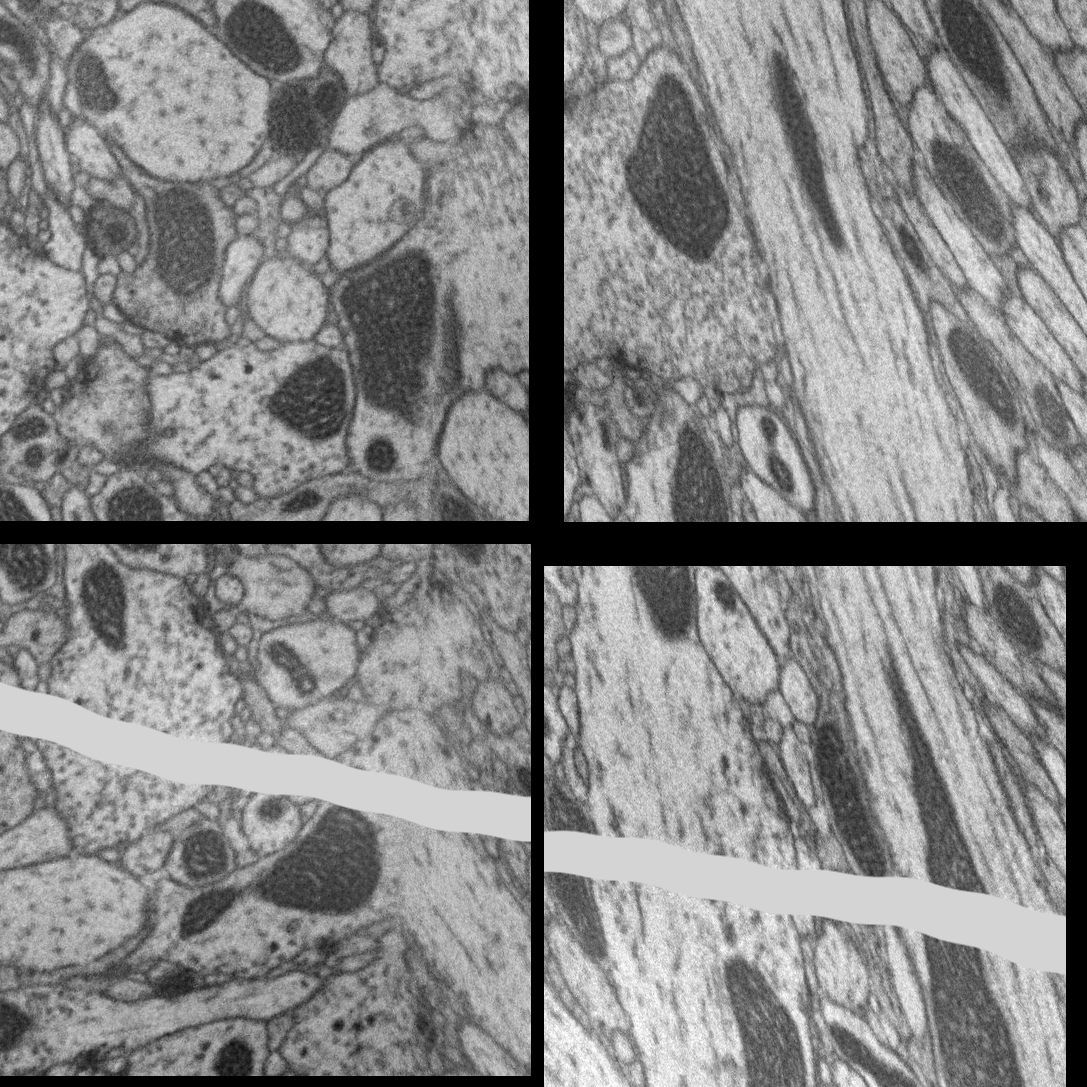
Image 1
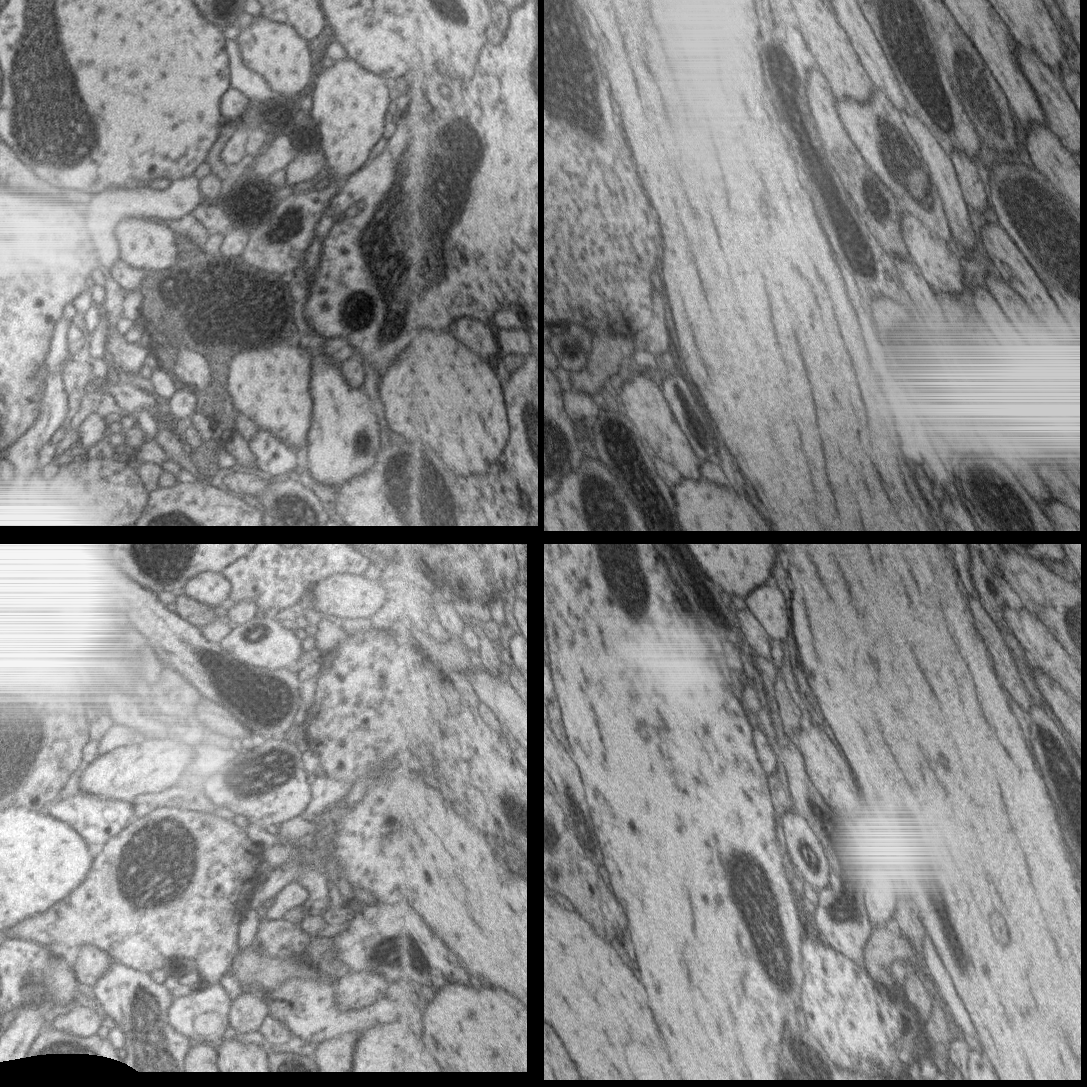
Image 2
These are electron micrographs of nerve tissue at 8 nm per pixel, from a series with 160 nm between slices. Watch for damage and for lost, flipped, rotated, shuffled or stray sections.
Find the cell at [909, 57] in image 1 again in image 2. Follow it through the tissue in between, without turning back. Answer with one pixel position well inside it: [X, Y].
[837, 56]

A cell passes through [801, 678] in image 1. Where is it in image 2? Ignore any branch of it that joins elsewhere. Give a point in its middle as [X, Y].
[768, 604]

